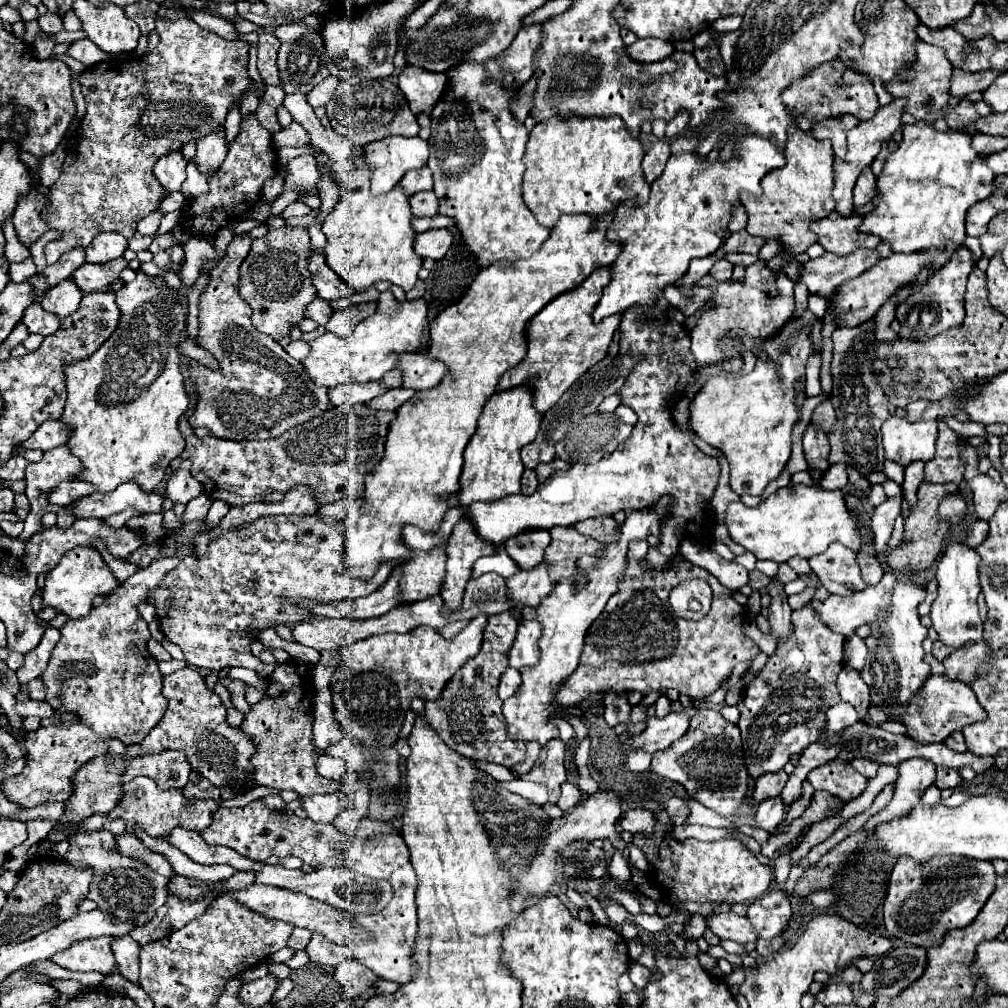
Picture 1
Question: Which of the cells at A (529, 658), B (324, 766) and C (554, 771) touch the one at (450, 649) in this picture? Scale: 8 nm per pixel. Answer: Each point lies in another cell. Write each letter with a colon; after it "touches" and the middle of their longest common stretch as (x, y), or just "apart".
A: apart
B: touches (333, 756)
C: apart

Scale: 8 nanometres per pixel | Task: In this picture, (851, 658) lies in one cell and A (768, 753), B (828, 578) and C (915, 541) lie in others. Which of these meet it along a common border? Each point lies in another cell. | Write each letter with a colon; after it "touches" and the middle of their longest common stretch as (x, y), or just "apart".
A: touches (843, 651)
B: apart
C: apart

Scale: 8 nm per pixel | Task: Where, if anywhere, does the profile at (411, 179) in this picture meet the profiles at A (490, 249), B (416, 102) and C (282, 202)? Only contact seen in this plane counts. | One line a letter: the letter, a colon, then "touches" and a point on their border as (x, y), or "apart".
A: touches (431, 176)
B: apart
C: apart

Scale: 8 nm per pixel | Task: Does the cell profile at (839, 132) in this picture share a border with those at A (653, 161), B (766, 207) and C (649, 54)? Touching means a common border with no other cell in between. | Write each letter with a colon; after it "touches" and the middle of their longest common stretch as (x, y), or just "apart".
A: apart
B: touches (832, 148)
C: apart

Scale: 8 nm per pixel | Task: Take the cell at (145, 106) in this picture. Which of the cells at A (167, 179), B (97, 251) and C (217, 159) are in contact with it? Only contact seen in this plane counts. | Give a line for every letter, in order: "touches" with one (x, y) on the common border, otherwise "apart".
A: touches (154, 166)
B: touches (107, 231)
C: touches (210, 134)

